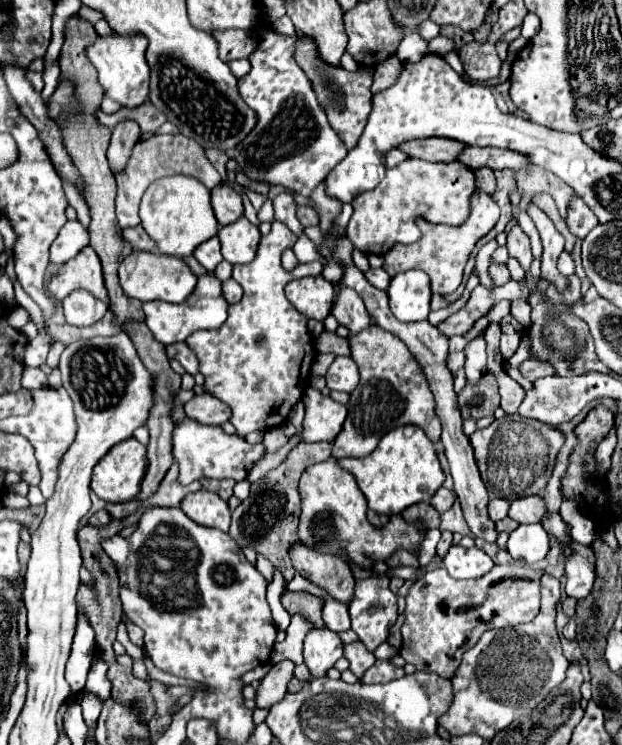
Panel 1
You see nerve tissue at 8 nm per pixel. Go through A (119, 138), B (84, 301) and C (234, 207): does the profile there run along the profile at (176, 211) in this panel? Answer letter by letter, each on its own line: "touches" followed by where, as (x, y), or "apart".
A: apart
B: apart
C: touches (212, 209)

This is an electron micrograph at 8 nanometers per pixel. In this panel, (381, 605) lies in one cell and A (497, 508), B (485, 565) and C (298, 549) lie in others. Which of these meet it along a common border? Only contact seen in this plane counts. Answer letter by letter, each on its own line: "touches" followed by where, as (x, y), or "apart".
A: apart
B: apart
C: touches (352, 591)

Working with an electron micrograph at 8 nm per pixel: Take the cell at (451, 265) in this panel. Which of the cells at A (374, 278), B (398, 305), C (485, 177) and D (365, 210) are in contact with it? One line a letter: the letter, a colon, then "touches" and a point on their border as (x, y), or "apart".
A: touches (387, 272)
B: touches (420, 270)
C: touches (484, 192)
D: touches (462, 223)

